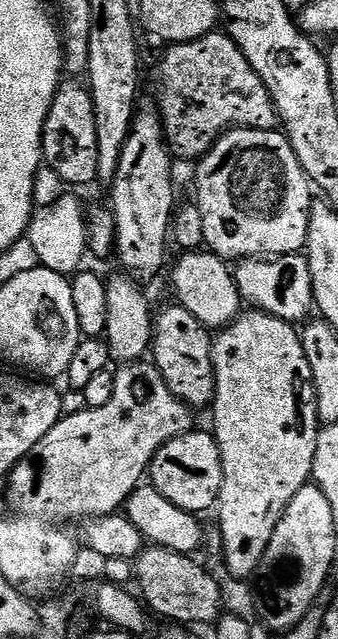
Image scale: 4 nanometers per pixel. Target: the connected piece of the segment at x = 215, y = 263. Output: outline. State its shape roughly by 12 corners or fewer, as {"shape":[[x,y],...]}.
{"shape":[[187,251],[174,300],[208,330],[241,312],[228,262]]}

